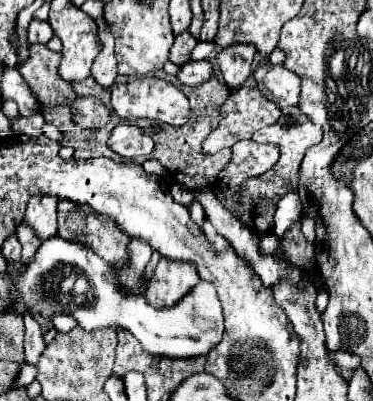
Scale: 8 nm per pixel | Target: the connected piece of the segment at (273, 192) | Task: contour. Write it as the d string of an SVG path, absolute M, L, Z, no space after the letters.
M283 108L277 124L271 124L269 128L261 128L253 134L253 140L257 140L257 142L279 142L281 144L281 158L277 160L277 164L269 172L261 174L257 178L257 182L245 182L245 192L241 198L241 224L243 226L253 230L255 234L263 234L265 230L271 230L275 204L287 192L297 190L297 174L299 174L301 160L305 156L305 150L319 144L321 136L323 136L321 126L313 124L299 108Z

